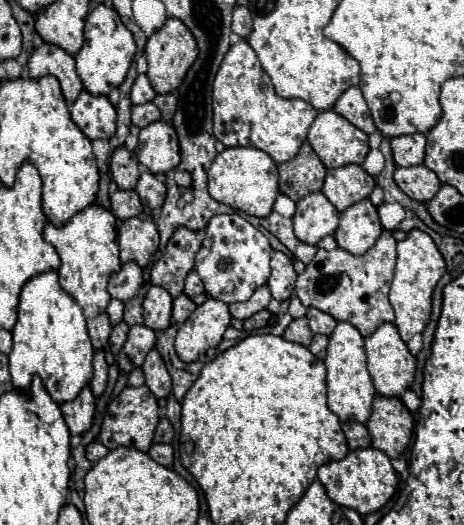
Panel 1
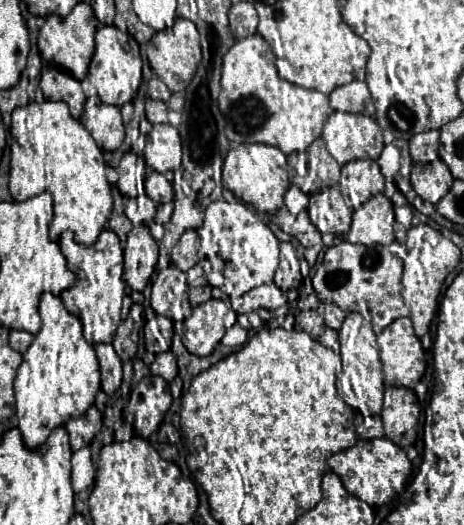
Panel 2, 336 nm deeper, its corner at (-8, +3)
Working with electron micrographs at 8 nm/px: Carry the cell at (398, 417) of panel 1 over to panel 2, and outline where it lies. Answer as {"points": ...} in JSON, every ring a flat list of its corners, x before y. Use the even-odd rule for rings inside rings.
{"points":[[387,386,381,418,385,438,397,442,401,448,409,448,415,442,415,428,419,422,419,402,415,392,409,388]]}

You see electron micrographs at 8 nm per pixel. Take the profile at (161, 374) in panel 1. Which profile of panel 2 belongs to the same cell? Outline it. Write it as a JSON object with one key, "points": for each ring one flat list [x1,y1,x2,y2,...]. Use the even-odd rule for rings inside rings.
{"points":[[161,352,161,354,157,354,155,362,150,365,150,371,155,376,161,376,167,382,171,382,177,376,177,360,171,352]]}

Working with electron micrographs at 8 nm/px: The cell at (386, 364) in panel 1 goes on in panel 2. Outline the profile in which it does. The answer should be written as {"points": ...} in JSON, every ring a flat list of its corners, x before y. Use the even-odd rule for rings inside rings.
{"points":[[397,318,379,336,379,352,385,382,389,386,413,388,425,372,425,354,409,318]]}

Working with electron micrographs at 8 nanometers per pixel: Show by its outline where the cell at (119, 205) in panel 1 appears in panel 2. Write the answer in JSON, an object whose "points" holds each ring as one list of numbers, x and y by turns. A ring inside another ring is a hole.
{"points":[[137,196,137,198,131,198,125,206,125,216,133,222,133,226,149,226,155,218,155,204,149,196]]}

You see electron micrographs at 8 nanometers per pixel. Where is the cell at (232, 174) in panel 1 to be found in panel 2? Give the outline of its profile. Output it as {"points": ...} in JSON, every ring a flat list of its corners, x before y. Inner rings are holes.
{"points":[[239,144,229,150,223,164,223,186,233,192,233,196,245,204,251,204,259,212,275,212,283,206,283,196,289,188,289,168,287,158,281,150,267,144]]}

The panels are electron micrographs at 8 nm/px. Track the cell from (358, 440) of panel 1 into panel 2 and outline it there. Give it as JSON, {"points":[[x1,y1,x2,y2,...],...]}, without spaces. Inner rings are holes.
{"points":[[355,414,355,432,357,432,359,438,365,438,365,440,381,438,381,436,383,436,381,416,363,416,363,414]]}

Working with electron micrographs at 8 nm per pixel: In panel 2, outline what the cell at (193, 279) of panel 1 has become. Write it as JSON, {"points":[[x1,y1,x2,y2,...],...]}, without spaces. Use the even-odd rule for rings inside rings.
{"points":[[197,264,193,266,189,272,187,272,187,284,189,286,205,286,207,284,207,278,203,274,203,268]]}

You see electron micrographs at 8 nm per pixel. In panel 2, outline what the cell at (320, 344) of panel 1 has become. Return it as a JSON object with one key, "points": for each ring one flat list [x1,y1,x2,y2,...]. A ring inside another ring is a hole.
{"points":[[325,328,323,334,319,336,319,342,327,348,331,348,333,352,339,352,339,340,337,340,337,332,333,328]]}

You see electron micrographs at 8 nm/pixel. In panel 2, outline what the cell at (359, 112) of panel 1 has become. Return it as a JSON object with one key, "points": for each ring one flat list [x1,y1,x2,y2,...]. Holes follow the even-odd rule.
{"points":[[353,80,349,84,335,88,329,94,329,100,331,100,331,108,339,112,353,112,353,114,363,114,363,116,375,114,369,88,365,82,359,82,359,80]]}

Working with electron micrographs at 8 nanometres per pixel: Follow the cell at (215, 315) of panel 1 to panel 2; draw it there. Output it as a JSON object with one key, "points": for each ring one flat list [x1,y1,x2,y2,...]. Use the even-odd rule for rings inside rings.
{"points":[[209,300,197,306,185,324,185,348,195,356,209,356,223,334,237,322,229,300]]}

